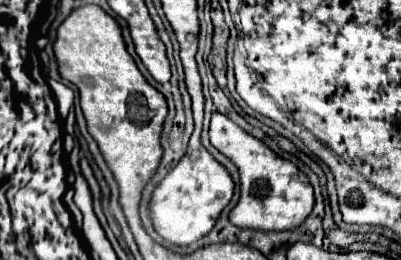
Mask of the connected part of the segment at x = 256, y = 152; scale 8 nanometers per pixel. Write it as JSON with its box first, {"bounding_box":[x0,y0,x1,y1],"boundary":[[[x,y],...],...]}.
{"bounding_box":[210,113,314,231],"boundary":[[[214,113],[210,123],[210,143],[226,155],[240,171],[240,201],[230,211],[230,223],[254,231],[294,231],[314,209],[314,189],[292,161],[278,157],[262,141],[242,131],[226,115]]]}

